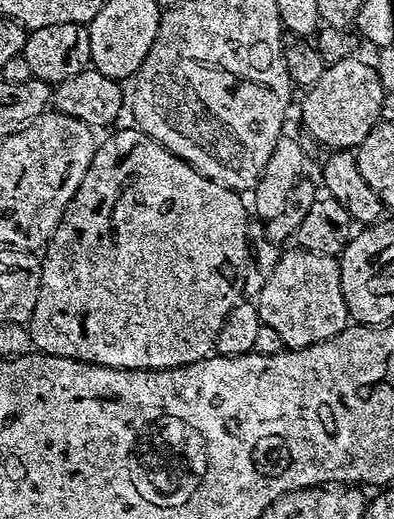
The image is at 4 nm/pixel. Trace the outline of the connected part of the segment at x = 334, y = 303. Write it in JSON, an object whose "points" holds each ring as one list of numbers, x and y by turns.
{"points":[[292,246,289,252,288,249,281,251,278,266,274,266,274,274,270,274,266,286,262,286,262,294,255,301,255,305,261,324,270,326,270,330,276,331,282,337,285,349,288,350,309,348,326,342,343,332,350,324,346,298,342,298,339,259,334,256,314,254,299,246]]}

